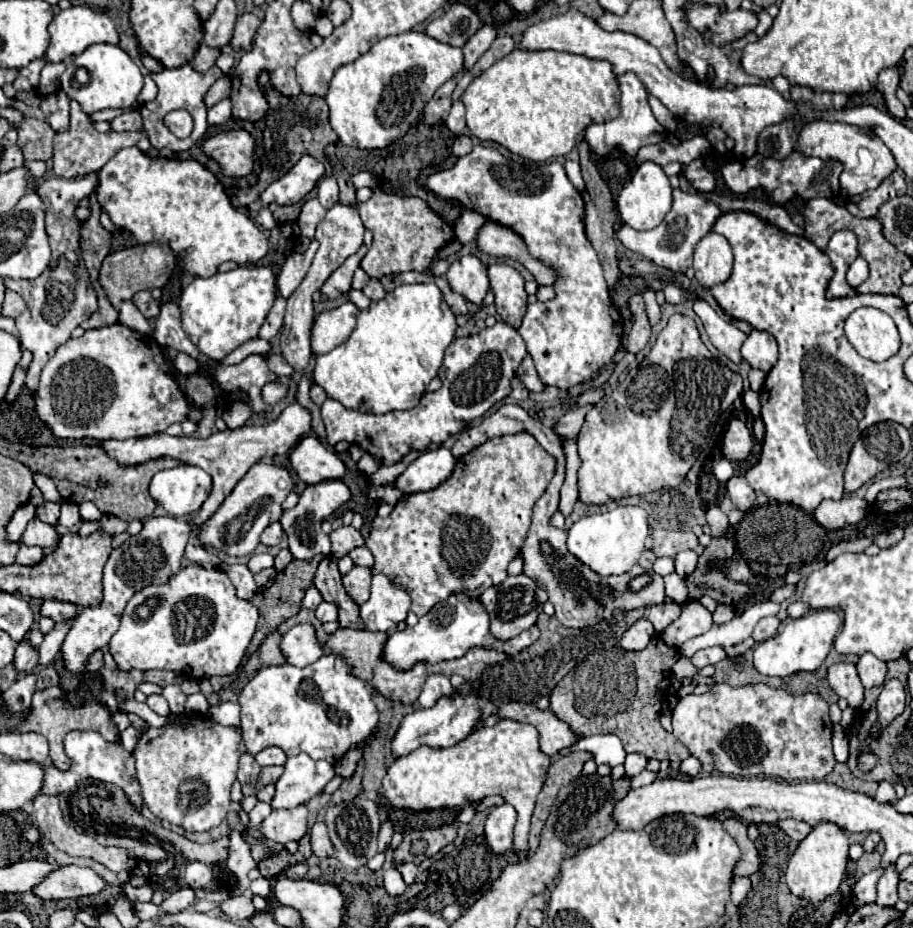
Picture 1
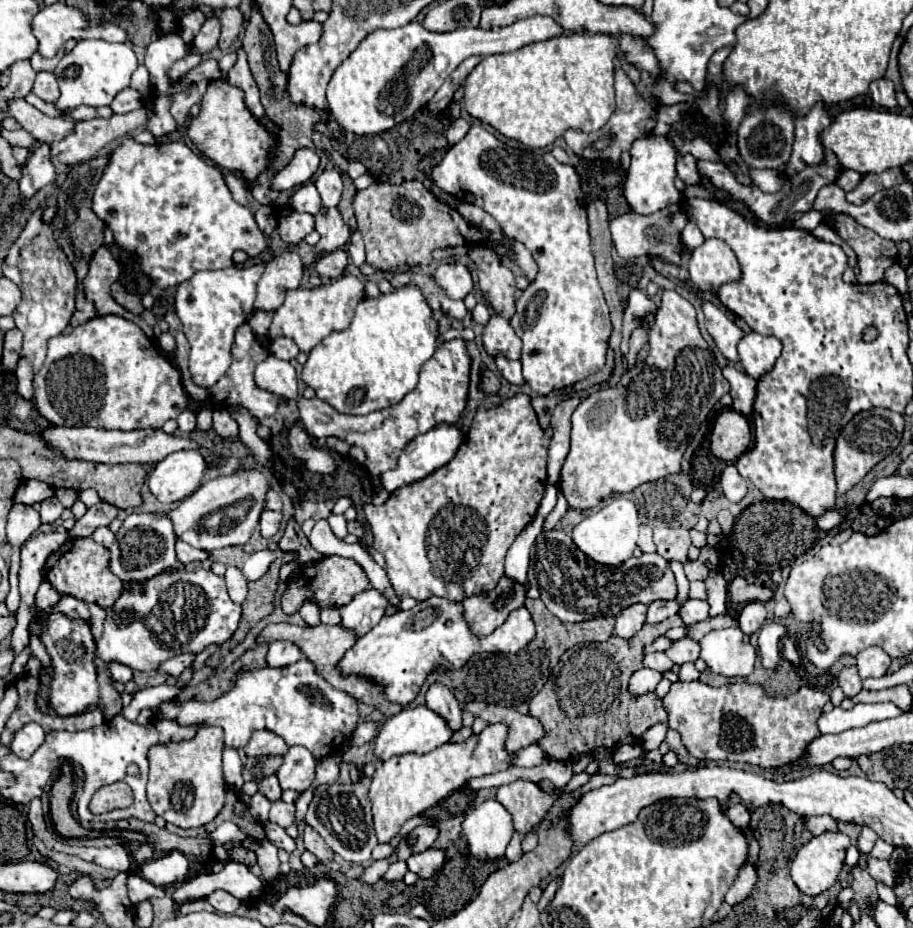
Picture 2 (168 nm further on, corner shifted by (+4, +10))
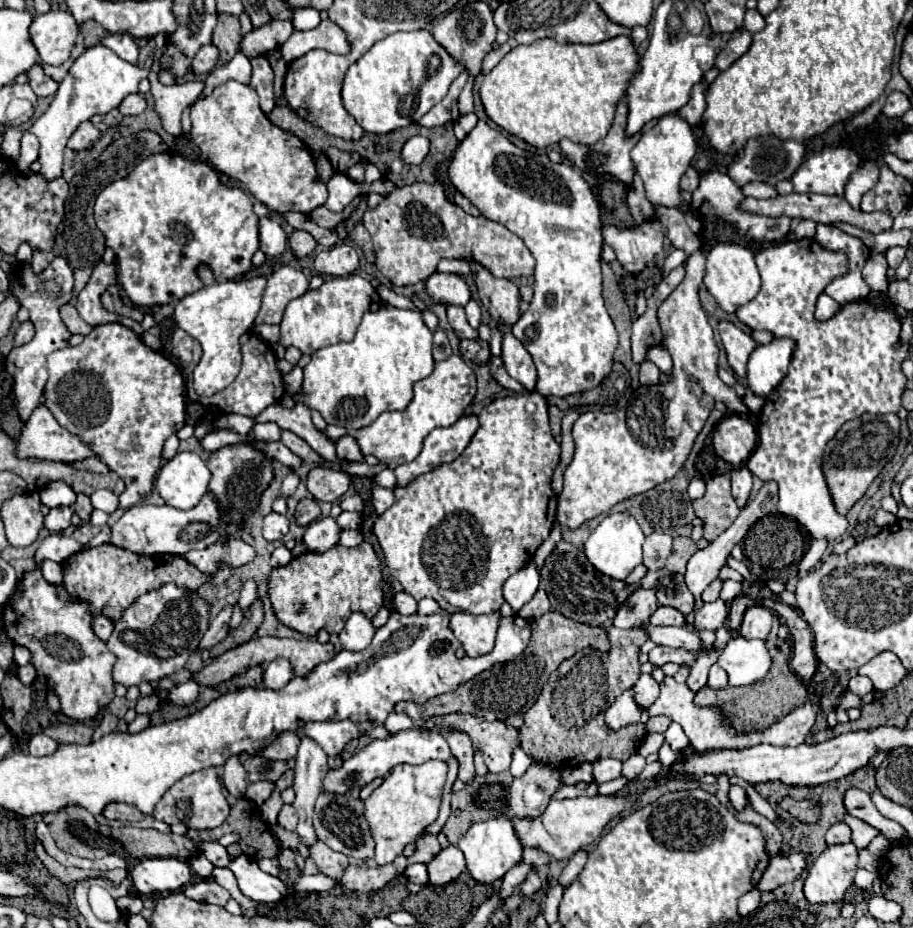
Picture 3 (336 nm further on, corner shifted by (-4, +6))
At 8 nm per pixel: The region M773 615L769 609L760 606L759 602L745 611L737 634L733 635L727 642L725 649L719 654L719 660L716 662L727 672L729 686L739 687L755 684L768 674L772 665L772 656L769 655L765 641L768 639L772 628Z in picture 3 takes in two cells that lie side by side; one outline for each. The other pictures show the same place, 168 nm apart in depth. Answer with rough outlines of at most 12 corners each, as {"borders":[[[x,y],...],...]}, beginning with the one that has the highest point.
{"borders":[[[757,602],[745,611],[737,635],[766,641],[773,615]],[[733,635],[716,663],[729,686],[765,678],[772,656],[759,639]]]}

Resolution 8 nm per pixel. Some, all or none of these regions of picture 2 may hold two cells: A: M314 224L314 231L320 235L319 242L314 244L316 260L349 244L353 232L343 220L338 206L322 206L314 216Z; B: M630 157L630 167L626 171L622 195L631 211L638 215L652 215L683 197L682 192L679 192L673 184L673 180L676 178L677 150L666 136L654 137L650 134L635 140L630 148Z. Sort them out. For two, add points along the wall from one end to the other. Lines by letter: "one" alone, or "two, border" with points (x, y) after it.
A: one
B: one

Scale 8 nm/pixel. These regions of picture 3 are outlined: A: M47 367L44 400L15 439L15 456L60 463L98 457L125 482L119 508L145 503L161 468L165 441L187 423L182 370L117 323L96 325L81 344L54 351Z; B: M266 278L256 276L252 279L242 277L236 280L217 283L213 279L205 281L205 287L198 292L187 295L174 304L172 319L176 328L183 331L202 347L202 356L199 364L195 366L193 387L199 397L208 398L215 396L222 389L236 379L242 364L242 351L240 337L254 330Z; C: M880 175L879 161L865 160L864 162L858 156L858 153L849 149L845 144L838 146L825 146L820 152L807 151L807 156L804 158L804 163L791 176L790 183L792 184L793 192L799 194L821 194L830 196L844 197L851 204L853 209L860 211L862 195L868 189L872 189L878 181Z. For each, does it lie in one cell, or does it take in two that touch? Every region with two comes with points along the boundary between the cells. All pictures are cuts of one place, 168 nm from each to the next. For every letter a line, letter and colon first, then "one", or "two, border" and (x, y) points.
A: two, border (43, 400), (54, 418), (67, 431), (83, 442), (94, 455)
B: one
C: two, border (862, 161), (849, 178), (844, 189), (844, 196)

